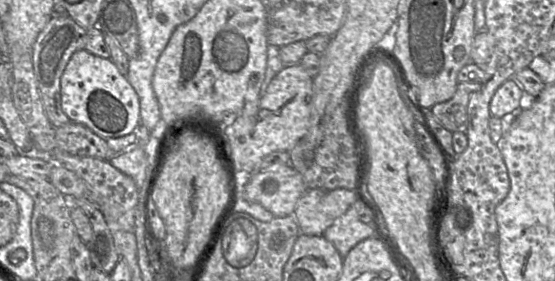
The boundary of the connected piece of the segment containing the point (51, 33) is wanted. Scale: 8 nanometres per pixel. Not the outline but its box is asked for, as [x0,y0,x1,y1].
[32,16,86,127]

